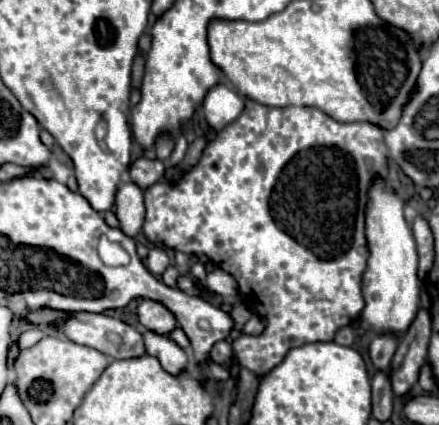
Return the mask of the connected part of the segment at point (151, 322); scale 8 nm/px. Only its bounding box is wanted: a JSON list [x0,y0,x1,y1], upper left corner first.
[138,300,176,334]

